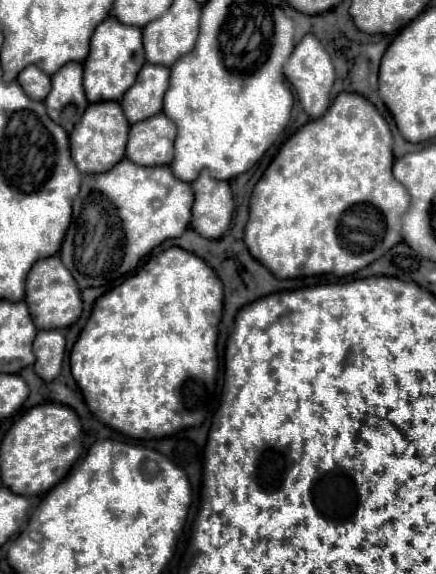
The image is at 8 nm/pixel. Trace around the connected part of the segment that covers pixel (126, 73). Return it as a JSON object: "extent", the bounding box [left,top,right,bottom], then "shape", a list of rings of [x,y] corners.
{"extent":[85,17,145,103],"shape":[[[107,17],[103,23],[97,25],[93,37],[91,37],[91,51],[85,61],[85,95],[91,103],[101,101],[121,101],[125,95],[125,89],[133,85],[139,69],[145,63],[143,55],[143,43],[141,43],[141,29],[133,25],[125,25],[117,21],[115,17]]]}

